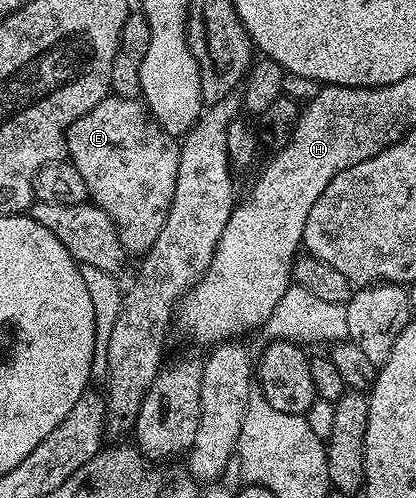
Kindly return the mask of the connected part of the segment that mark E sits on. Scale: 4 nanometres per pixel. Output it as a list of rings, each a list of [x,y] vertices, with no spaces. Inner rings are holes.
[[[109,94],[84,117],[80,117],[66,130],[66,155],[69,162],[84,177],[87,196],[108,213],[116,225],[122,246],[131,256],[141,257],[160,237],[164,221],[168,221],[168,209],[172,209],[172,199],[176,193],[176,173],[180,169],[179,140],[168,134],[154,121],[145,102],[141,98],[129,99]]]

